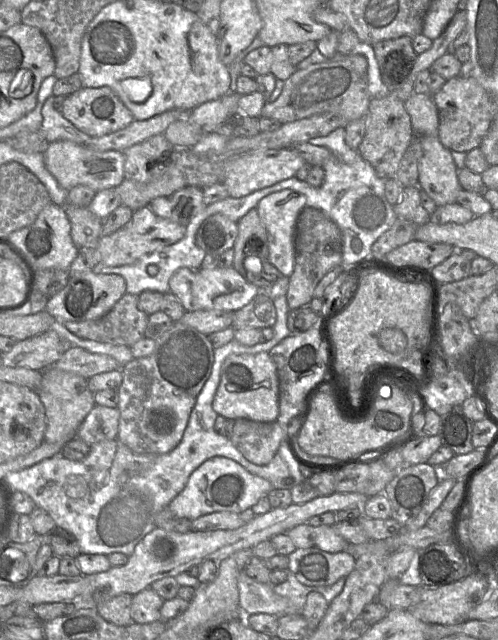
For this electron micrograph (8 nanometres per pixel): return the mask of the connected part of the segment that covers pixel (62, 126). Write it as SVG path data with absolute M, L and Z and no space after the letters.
M50 96L44 102L41 110L43 122L41 133L48 143L68 140L78 144L87 145L92 137L78 130L71 122L55 110L53 101L55 96Z

